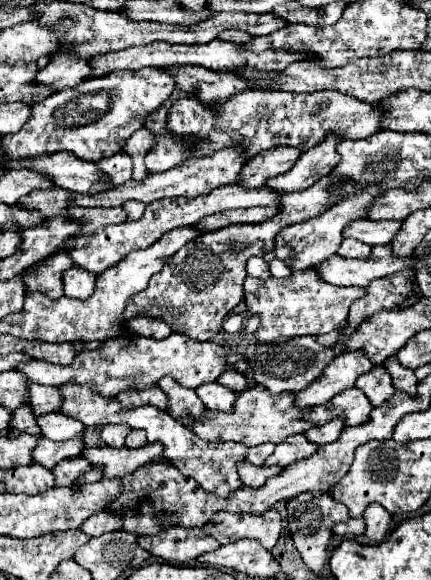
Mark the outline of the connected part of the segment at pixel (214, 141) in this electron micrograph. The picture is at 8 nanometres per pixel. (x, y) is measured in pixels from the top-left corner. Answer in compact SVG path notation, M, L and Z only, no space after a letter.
M338 91L238 93L238 97L226 101L226 105L214 109L208 109L198 99L184 97L178 99L168 113L170 131L180 137L194 137L198 145L194 155L198 157L214 153L214 149L222 149L222 145L234 145L234 141L254 145L254 153L272 149L274 145L298 145L298 149L306 151L318 145L328 131L336 131L344 139L366 139L382 131L382 121L382 109Z

